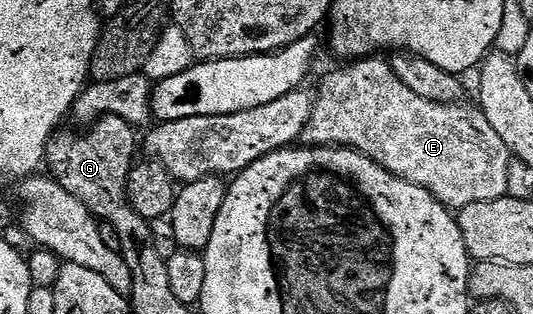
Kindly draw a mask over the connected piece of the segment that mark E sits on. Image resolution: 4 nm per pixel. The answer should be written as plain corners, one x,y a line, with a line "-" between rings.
382,56
360,58
343,66
346,66
343,70
332,71
316,90
312,116
304,135
309,145
358,150
375,158
388,172
432,192
436,200
454,212
463,210
466,205
494,201
507,195
512,155
508,144
500,140
500,132
488,124
488,116
484,116
481,108
474,104
433,102
416,96
416,92
392,72
389,61

